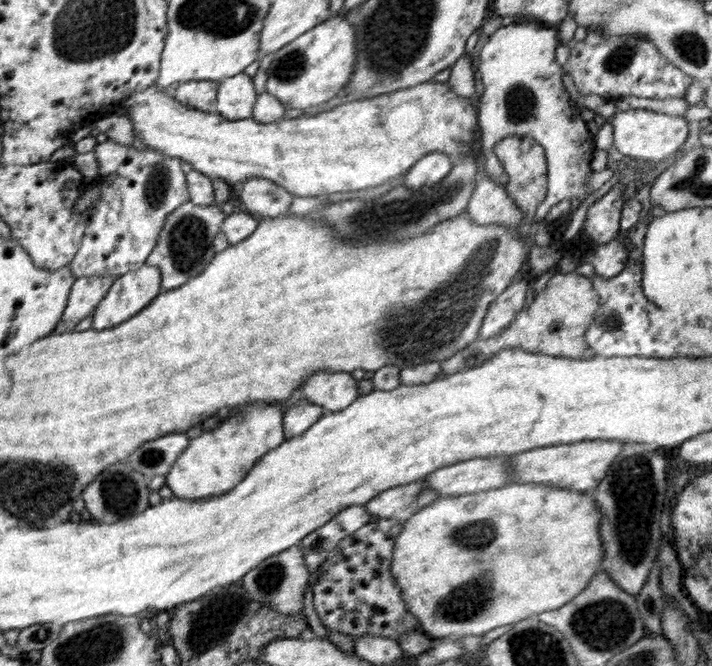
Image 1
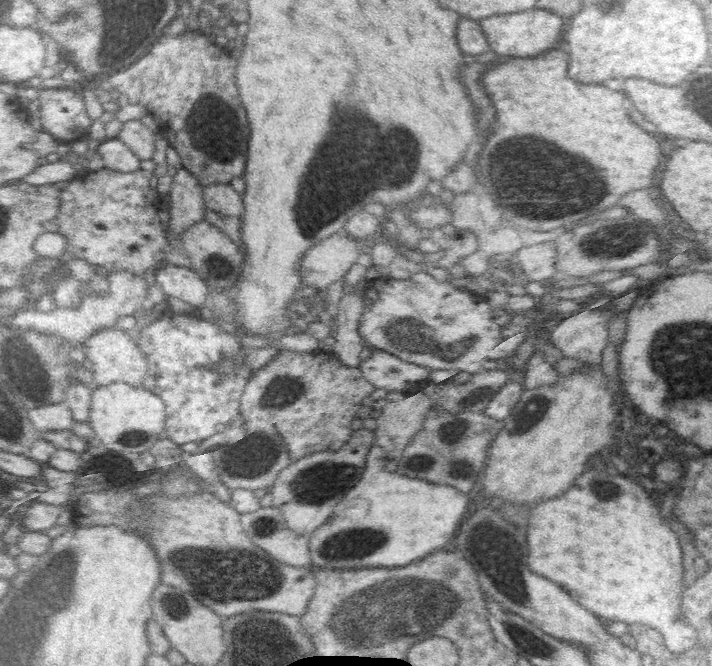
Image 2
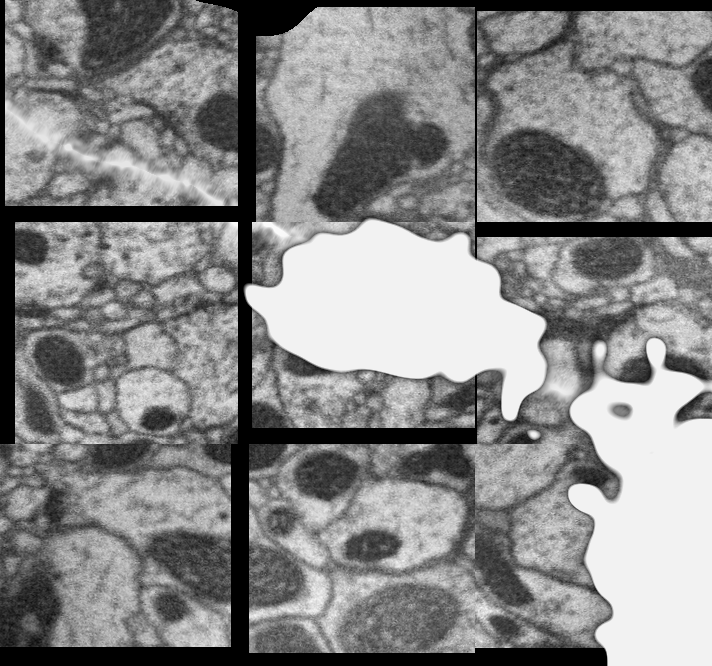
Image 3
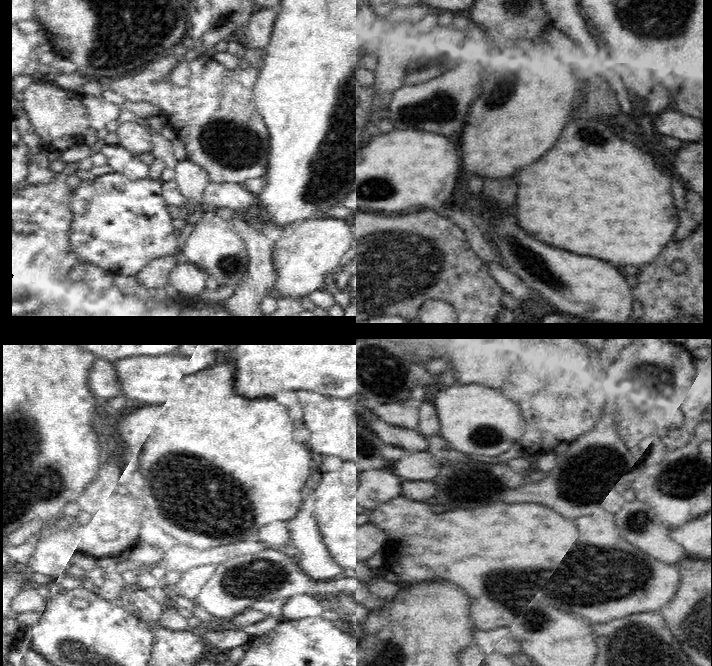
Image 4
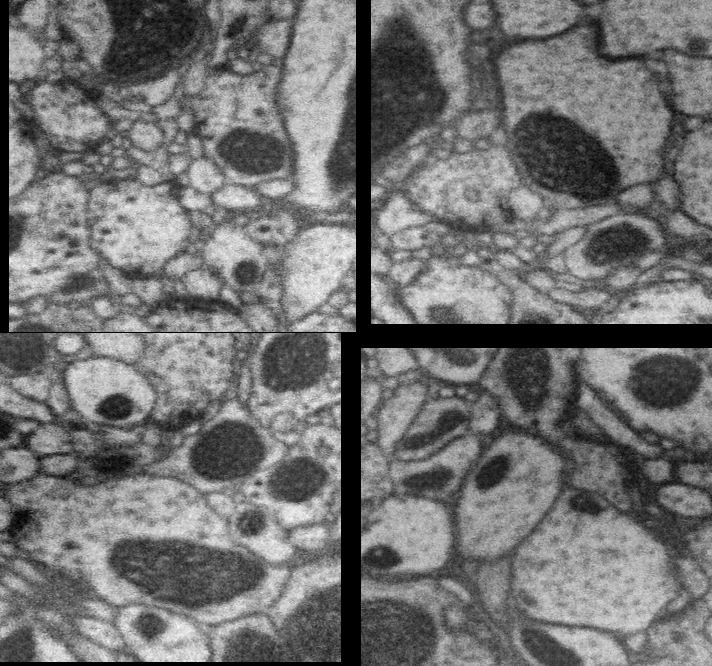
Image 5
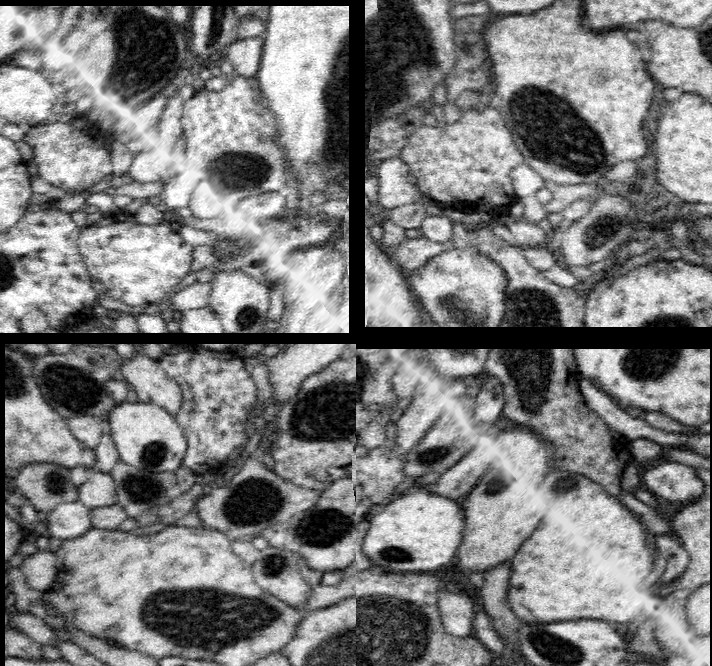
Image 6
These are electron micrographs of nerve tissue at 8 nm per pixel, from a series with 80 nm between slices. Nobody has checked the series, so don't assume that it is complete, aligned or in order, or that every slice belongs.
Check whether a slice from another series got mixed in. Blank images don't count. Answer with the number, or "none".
1

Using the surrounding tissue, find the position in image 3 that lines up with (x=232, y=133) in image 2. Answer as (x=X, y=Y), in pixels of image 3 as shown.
(x=260, y=144)

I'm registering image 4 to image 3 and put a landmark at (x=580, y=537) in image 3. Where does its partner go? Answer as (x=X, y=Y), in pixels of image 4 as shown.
(x=587, y=203)

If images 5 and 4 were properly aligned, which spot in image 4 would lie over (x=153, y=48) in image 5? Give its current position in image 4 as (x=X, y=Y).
(x=139, y=44)

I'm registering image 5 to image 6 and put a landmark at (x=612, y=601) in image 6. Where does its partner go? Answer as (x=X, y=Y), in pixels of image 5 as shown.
(x=618, y=611)

